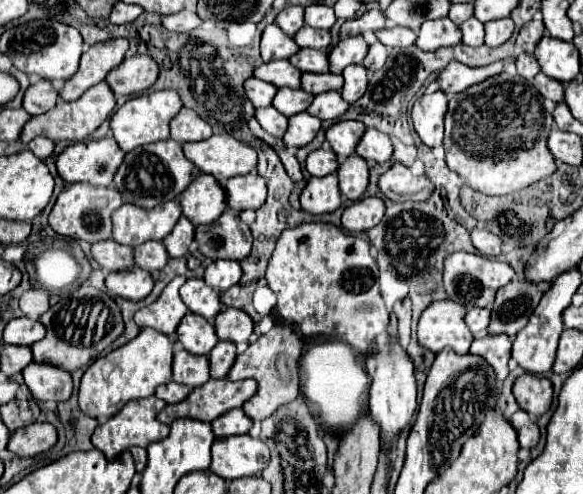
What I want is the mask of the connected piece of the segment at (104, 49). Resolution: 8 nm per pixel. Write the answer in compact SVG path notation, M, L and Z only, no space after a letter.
M109 39L103 43L91 45L83 55L81 55L81 67L79 71L65 81L63 89L59 91L59 97L63 101L75 101L83 91L89 87L105 81L107 73L121 65L125 59L125 51L129 49L127 39Z

